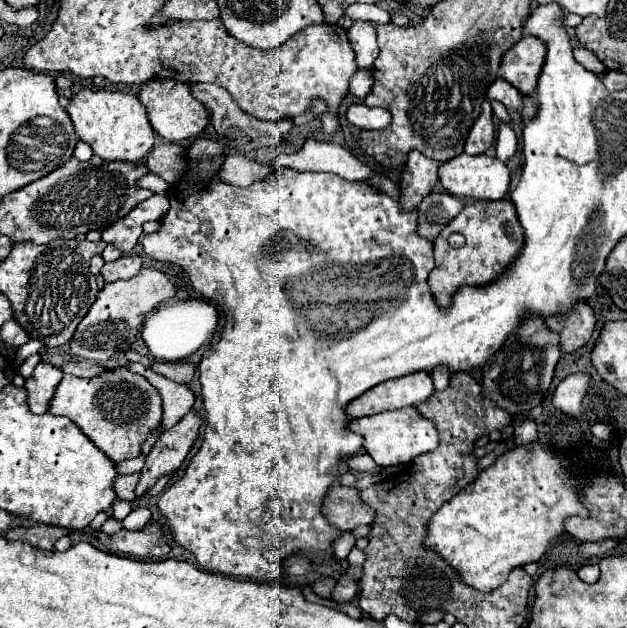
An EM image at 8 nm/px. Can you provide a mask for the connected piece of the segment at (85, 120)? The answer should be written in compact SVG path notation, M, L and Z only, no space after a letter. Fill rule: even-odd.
M85 88L71 98L67 104L67 114L73 120L77 136L107 162L137 162L143 160L153 148L155 132L147 120L145 108L133 94Z

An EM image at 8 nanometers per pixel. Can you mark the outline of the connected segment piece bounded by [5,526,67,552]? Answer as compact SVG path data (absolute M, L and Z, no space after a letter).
M39 526L39 528L11 528L7 530L7 540L25 540L41 550L55 550L55 542L65 534L65 528L59 526Z

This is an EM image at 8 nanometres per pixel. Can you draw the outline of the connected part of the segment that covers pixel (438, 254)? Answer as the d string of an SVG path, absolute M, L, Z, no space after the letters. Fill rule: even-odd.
M473 200L465 204L465 208L437 234L435 238L435 268L429 274L429 288L439 306L451 302L451 296L459 286L477 286L487 284L497 278L497 272L503 272L505 266L519 254L523 246L523 232L517 222L515 206L509 200L499 202L483 202ZM459 232L465 236L465 246L453 248L449 246L449 236Z

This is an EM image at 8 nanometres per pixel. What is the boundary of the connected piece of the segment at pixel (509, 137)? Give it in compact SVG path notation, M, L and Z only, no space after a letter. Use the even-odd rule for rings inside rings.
M500 123L498 126L498 136L496 141L495 154L499 160L507 162L515 150L517 150L517 138L510 125Z

